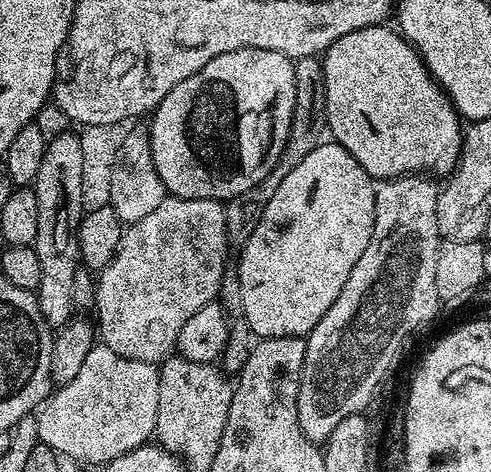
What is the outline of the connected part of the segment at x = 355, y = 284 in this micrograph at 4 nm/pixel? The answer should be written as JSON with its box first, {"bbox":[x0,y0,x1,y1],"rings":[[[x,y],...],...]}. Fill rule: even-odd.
{"bbox":[297,174,441,443],"rings":[[[403,174],[399,178],[388,178],[376,185],[375,227],[373,236],[369,240],[369,248],[365,248],[365,252],[361,252],[361,260],[357,260],[357,264],[353,264],[353,272],[349,272],[349,280],[345,280],[345,288],[341,288],[341,296],[337,296],[337,300],[333,300],[333,308],[329,308],[329,312],[325,312],[325,316],[321,316],[321,320],[311,329],[311,333],[306,335],[305,364],[301,372],[301,388],[297,392],[297,420],[301,424],[301,432],[305,432],[305,436],[310,442],[326,443],[333,428],[337,428],[337,424],[341,424],[341,420],[345,420],[345,416],[364,413],[368,409],[366,406],[370,404],[371,397],[375,394],[375,389],[382,384],[383,377],[390,372],[391,365],[394,364],[395,357],[398,356],[399,349],[403,346],[403,341],[418,326],[425,325],[435,313],[440,313],[441,307],[437,296],[437,256],[441,245],[437,228],[437,200],[440,187],[434,186],[430,181],[434,182],[423,174]]]}

